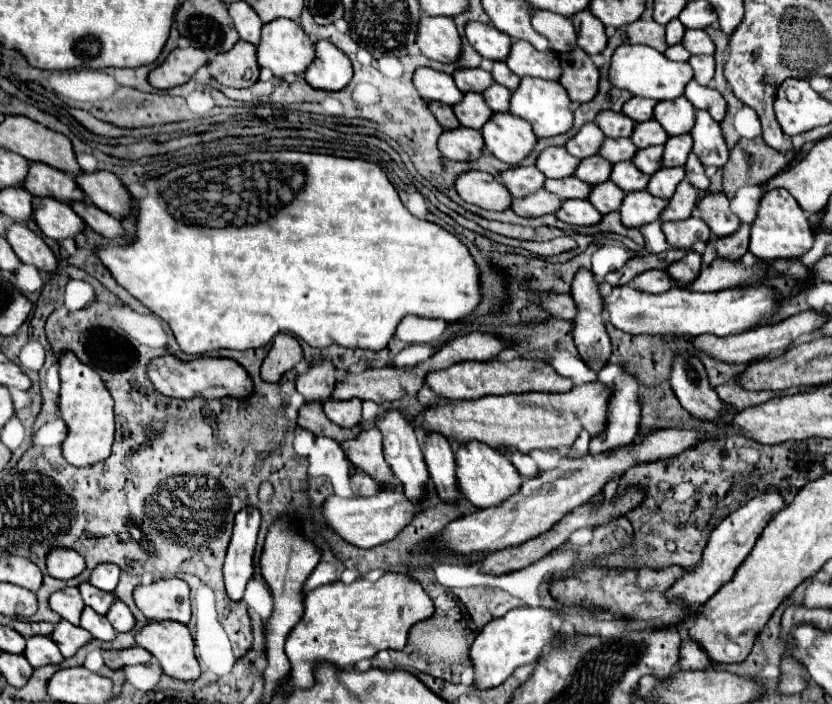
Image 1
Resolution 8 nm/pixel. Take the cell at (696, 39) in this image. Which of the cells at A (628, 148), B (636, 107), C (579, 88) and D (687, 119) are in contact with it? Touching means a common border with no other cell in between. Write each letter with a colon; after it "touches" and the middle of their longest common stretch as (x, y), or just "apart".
A: apart
B: apart
C: apart
D: apart

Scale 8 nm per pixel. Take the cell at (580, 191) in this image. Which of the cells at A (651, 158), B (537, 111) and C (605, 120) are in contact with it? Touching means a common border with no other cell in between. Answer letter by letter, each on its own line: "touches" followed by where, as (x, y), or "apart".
A: apart
B: apart
C: apart

